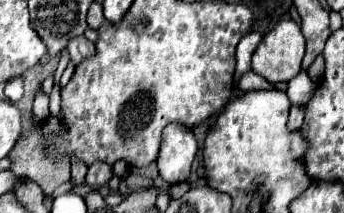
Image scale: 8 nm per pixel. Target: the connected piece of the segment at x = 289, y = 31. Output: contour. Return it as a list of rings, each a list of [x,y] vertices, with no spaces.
[[[295,21],[277,23],[263,35],[251,61],[251,69],[269,83],[289,83],[301,71],[305,37]]]

